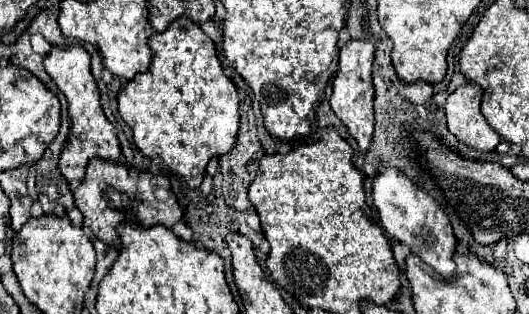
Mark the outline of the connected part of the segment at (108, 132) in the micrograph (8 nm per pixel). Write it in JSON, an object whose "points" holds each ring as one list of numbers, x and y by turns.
{"points":[[53,46,51,52,43,60,45,72,53,78,53,82,59,86,59,90,65,94,69,102,69,116,71,116,71,132,67,138,67,144,59,158,59,170,61,174,71,180,83,180,85,166,91,158,99,156,103,160,117,162,121,156,121,148,115,136,115,128,109,124,101,110,99,102,99,90,89,70,89,54,83,46]]}

